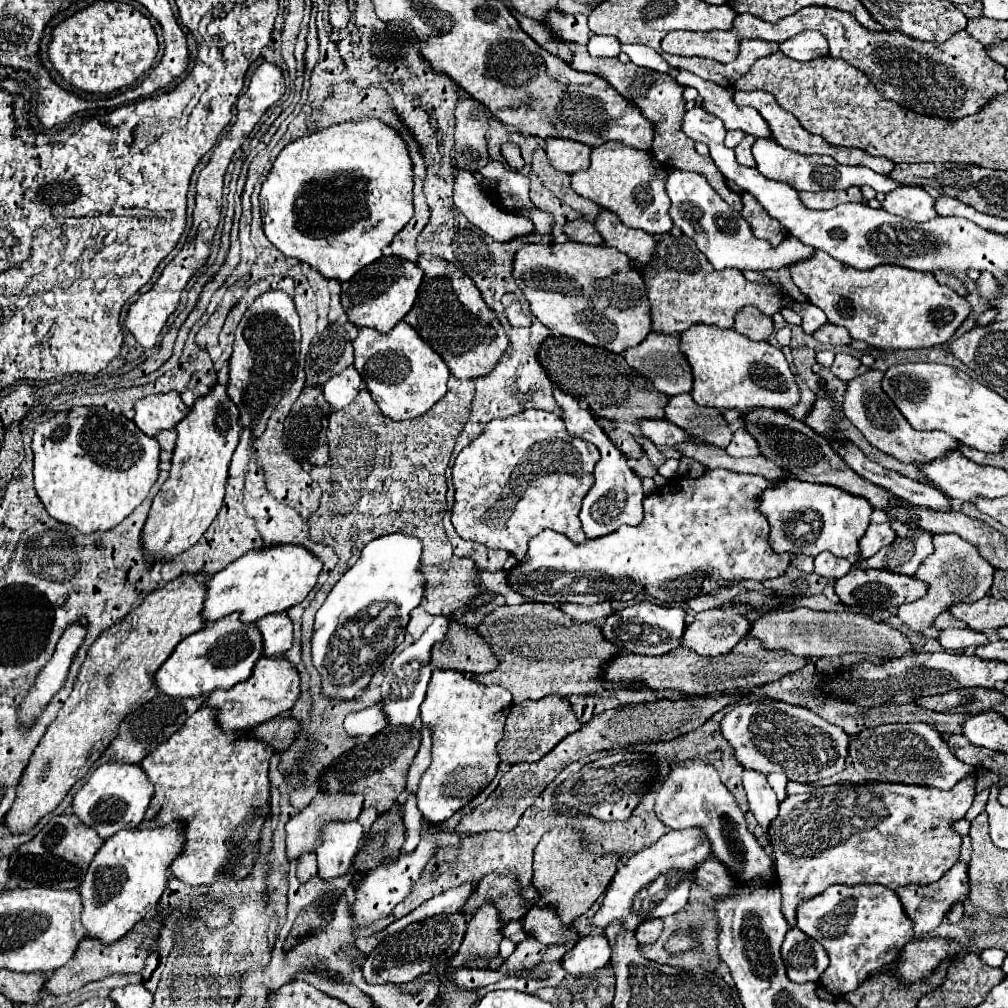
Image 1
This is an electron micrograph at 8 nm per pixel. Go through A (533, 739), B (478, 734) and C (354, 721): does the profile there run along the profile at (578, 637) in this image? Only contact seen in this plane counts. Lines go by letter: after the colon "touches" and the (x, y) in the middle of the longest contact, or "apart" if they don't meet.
A: touches (540, 698)
B: touches (493, 684)
C: apart

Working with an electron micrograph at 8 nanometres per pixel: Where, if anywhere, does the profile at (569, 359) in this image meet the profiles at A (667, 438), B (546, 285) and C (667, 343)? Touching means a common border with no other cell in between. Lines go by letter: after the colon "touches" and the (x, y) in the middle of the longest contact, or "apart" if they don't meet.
A: touches (649, 418)
B: touches (587, 343)
C: touches (644, 376)

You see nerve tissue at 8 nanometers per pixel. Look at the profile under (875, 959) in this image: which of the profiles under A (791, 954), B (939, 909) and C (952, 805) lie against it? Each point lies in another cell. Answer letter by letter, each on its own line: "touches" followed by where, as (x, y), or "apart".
A: touches (820, 945)
B: touches (905, 913)
C: touches (839, 883)

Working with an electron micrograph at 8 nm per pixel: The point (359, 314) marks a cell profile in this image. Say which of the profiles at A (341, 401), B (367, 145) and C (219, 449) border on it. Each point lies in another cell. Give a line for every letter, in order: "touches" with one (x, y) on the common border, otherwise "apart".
A: apart
B: touches (361, 269)
C: apart

